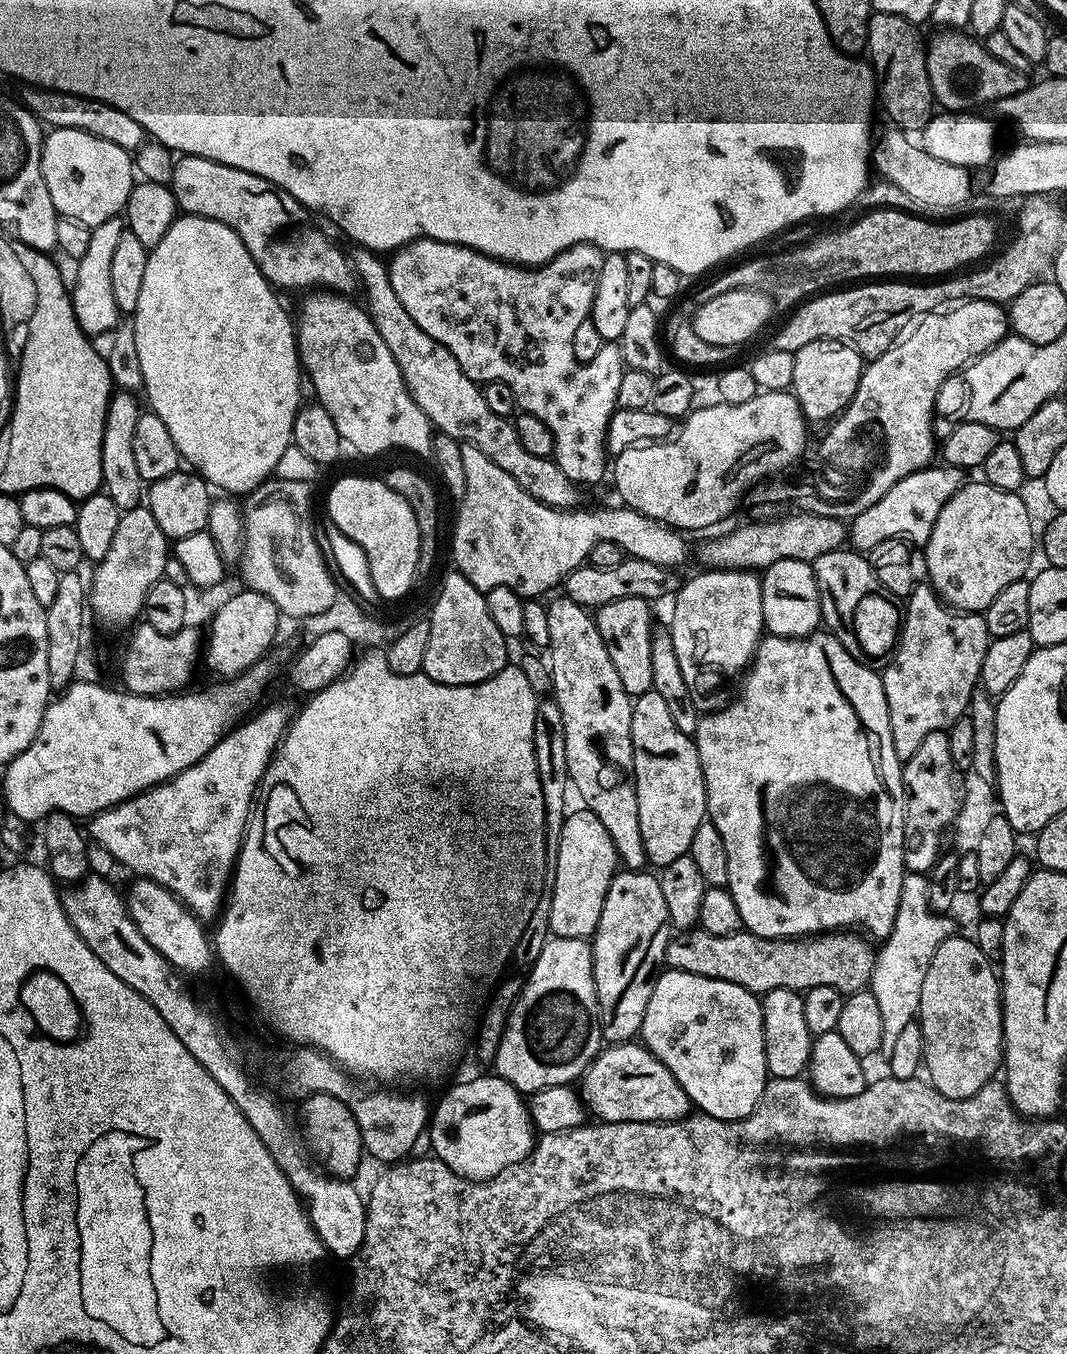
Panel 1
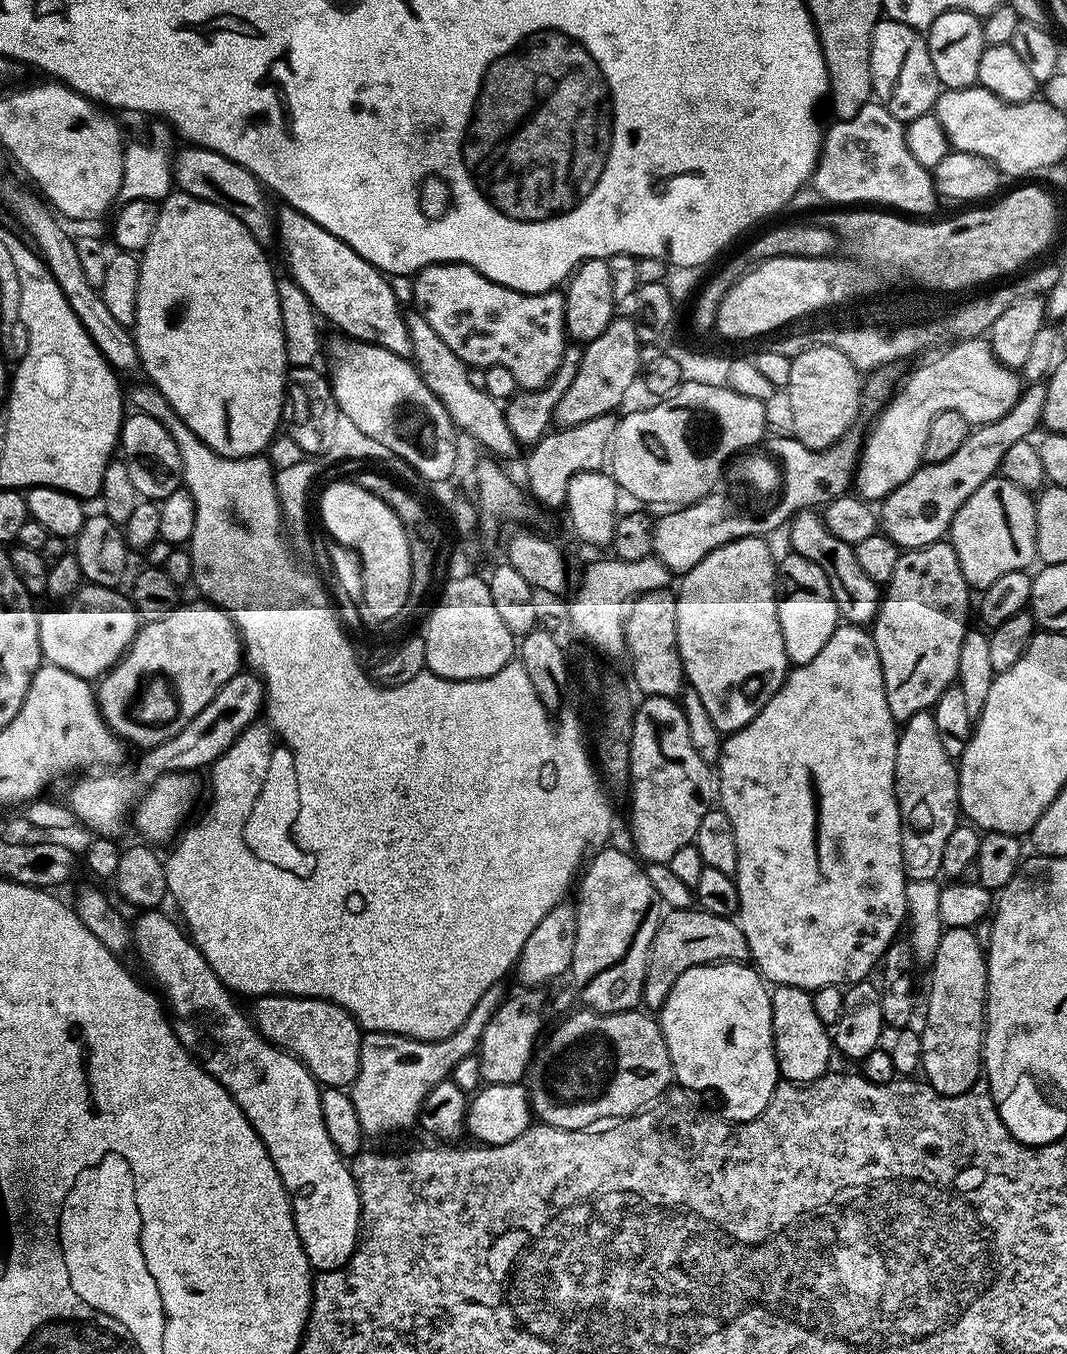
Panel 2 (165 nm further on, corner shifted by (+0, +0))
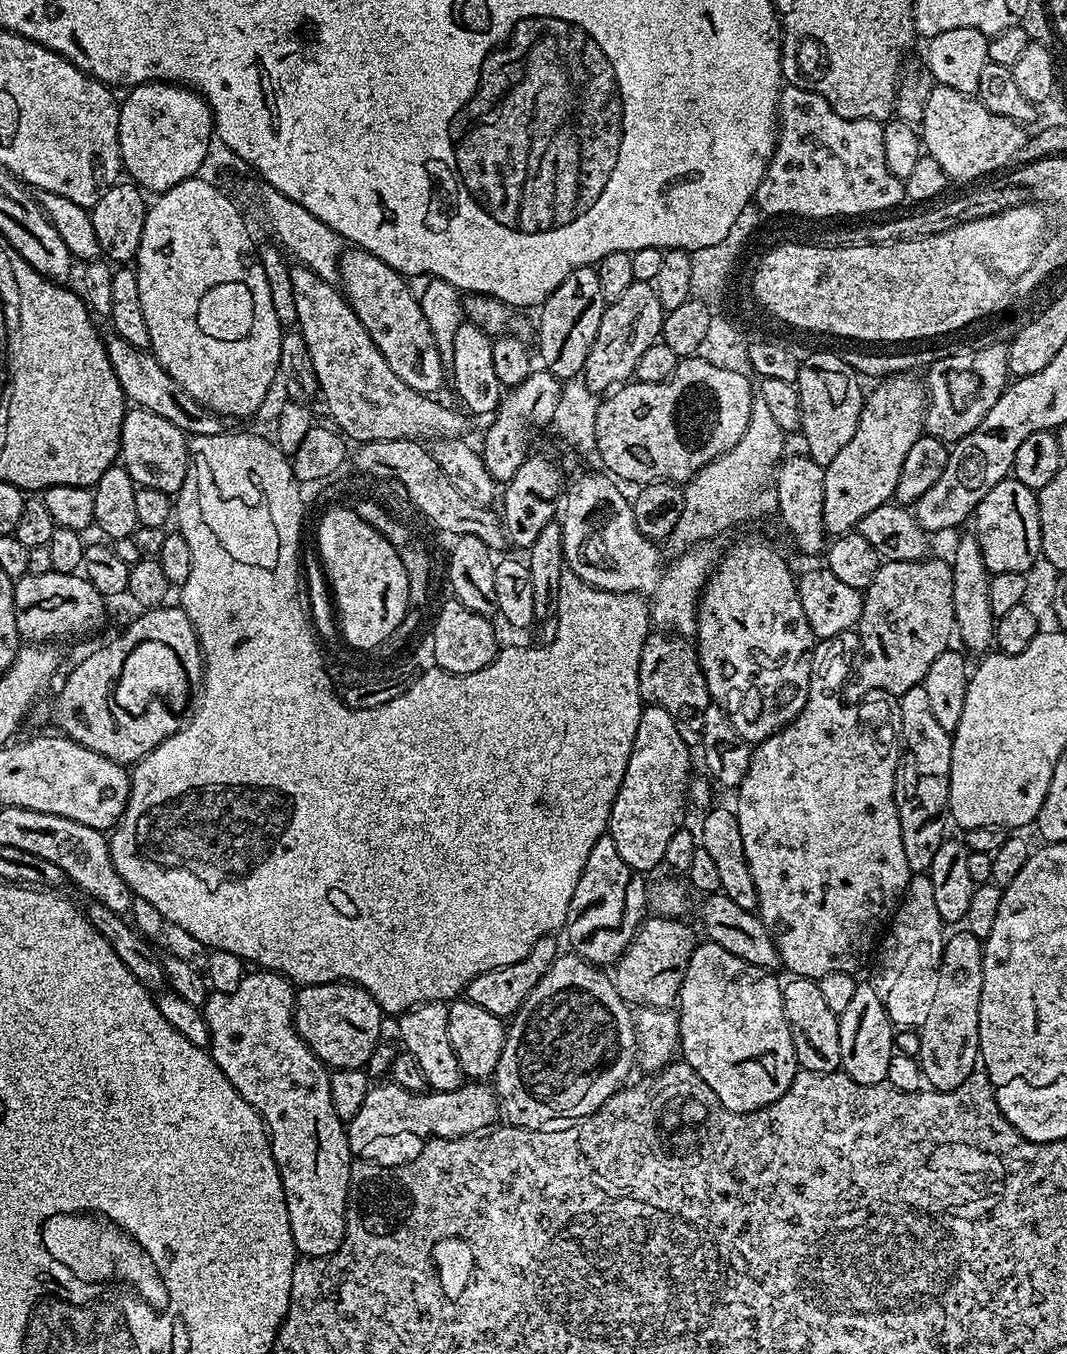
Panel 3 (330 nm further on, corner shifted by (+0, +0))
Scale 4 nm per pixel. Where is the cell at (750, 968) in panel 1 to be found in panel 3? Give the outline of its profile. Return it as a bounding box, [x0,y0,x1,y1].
[610,914,698,1009]

